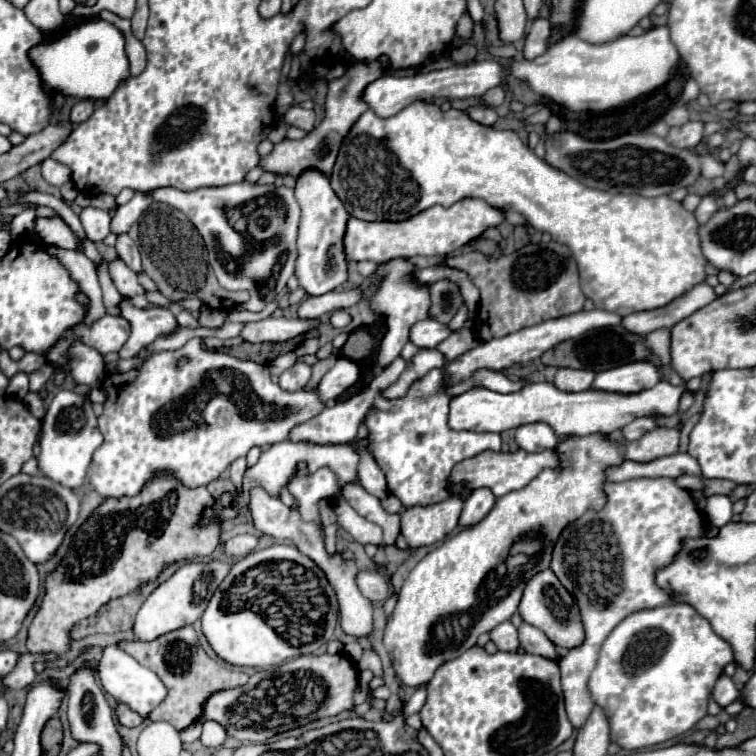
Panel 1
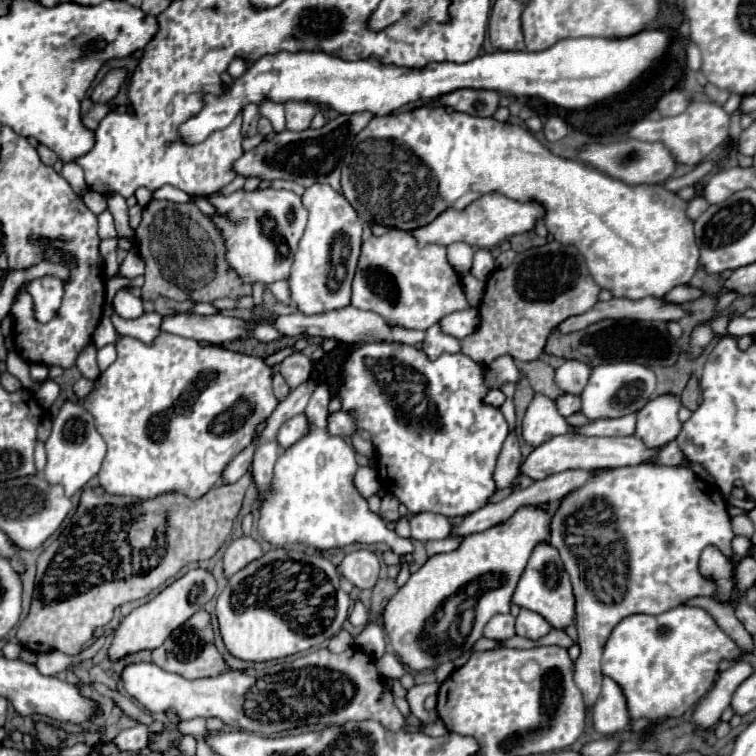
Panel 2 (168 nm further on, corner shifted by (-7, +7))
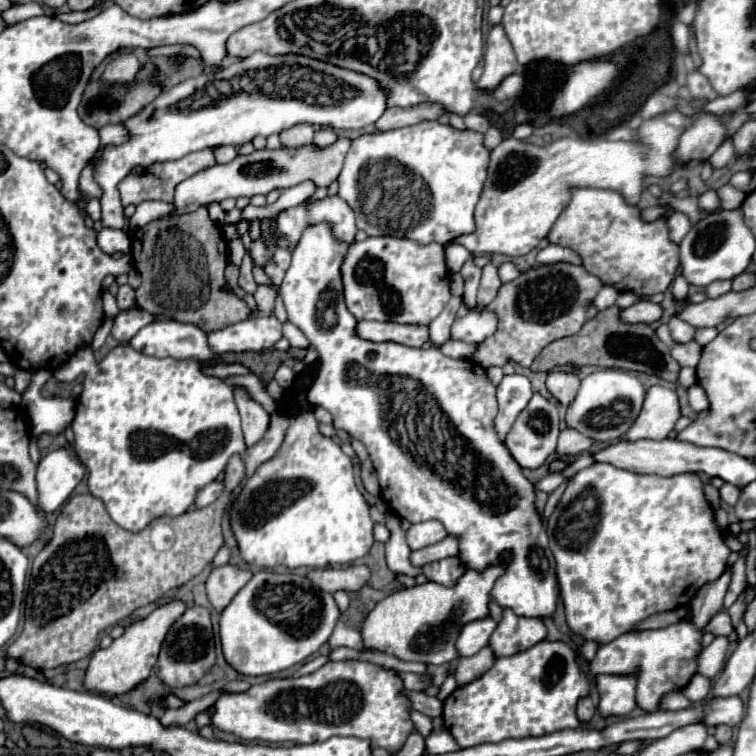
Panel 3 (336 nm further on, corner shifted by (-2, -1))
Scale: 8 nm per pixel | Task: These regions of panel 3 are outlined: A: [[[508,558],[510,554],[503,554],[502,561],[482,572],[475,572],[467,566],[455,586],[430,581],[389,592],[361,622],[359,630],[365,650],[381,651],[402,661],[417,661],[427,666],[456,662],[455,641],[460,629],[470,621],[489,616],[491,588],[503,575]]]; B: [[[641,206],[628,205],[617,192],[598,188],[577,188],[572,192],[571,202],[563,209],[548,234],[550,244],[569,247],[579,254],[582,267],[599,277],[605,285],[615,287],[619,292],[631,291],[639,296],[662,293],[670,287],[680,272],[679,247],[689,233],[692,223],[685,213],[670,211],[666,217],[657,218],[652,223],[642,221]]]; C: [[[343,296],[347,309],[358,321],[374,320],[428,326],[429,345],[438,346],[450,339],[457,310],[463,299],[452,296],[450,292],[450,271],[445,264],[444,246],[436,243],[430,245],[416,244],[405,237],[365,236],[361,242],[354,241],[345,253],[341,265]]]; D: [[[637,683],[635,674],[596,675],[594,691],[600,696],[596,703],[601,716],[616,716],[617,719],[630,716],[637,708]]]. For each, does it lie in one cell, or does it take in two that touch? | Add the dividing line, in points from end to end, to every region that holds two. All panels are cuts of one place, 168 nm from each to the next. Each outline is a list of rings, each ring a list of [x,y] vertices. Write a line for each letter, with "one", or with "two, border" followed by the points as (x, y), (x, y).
A: one
B: two, border (665, 217), (667, 236), (677, 245)
C: two, border (451, 295), (442, 310), (428, 325)
D: one

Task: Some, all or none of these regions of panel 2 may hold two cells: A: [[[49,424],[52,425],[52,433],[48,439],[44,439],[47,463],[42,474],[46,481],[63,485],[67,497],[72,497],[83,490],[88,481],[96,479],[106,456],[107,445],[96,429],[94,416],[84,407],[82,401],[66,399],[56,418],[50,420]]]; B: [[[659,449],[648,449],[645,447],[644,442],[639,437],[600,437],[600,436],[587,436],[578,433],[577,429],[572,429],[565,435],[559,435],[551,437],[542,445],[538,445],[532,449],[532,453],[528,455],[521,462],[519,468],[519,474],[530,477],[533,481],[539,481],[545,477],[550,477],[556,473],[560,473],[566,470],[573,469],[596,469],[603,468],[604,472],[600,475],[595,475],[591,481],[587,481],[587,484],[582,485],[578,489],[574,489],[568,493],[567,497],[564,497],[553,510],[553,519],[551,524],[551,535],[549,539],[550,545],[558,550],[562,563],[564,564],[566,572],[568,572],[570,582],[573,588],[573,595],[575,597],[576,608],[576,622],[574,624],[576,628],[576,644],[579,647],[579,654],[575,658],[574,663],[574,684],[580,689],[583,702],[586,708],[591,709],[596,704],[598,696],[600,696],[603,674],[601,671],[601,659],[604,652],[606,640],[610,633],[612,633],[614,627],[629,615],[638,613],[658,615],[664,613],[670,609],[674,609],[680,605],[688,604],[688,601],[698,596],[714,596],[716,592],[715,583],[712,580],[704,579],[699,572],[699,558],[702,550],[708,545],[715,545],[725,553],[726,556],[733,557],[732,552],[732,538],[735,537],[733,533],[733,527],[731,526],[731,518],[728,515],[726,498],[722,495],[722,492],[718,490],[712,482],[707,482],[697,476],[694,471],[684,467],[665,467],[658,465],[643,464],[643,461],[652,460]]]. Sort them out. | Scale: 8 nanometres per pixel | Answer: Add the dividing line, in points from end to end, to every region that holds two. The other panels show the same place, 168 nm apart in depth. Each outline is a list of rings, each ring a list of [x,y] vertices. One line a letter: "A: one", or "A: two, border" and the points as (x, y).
A: one
B: two, border (642, 464), (617, 466), (604, 471)

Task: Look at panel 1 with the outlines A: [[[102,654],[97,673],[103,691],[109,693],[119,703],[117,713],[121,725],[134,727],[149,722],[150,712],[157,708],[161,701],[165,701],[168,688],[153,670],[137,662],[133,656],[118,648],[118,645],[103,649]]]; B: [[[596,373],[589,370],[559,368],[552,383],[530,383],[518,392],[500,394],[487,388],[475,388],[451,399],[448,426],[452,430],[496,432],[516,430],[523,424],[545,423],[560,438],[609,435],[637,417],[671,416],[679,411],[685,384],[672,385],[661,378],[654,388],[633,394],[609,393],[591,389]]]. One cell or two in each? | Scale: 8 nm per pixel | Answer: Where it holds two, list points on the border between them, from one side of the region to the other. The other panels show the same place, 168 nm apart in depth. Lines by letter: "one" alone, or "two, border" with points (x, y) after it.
A: two, border (119, 703), (124, 703), (145, 721)
B: two, border (551, 383), (563, 391), (576, 392), (590, 389)

